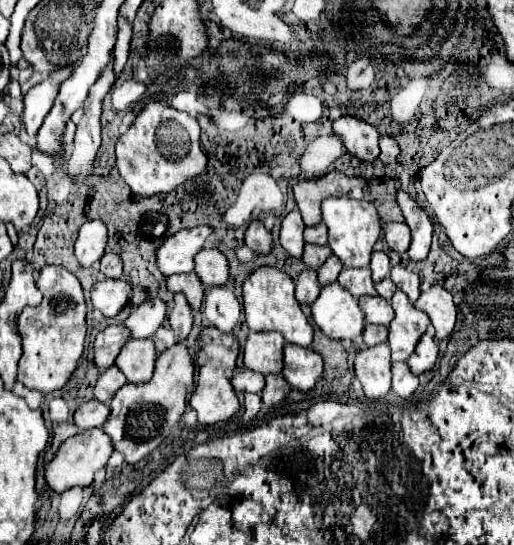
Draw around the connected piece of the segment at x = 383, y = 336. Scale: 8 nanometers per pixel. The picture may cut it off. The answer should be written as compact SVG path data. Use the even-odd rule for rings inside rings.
M367 324L363 338L367 346L377 346L377 344L385 344L389 336L389 330L385 326L375 326L375 324Z

